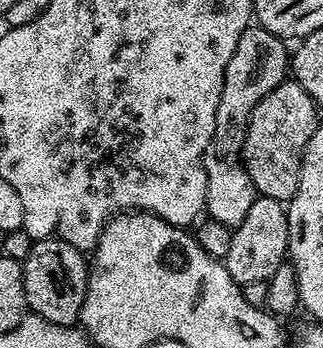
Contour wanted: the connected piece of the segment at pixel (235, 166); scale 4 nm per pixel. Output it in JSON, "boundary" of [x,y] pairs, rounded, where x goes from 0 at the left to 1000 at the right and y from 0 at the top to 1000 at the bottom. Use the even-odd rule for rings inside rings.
{"boundary":[[[777,66],[743,101],[718,170],[693,204],[693,250],[681,261],[681,307],[669,307],[669,376],[638,425],[625,477],[638,494],[638,598],[647,632],[715,652],[755,641],[755,618],[802,566],[780,514],[749,466],[755,388],[793,296],[817,284],[858,244],[889,230],[904,198],[904,164],[885,152],[889,121],[842,101],[814,72]]]}

